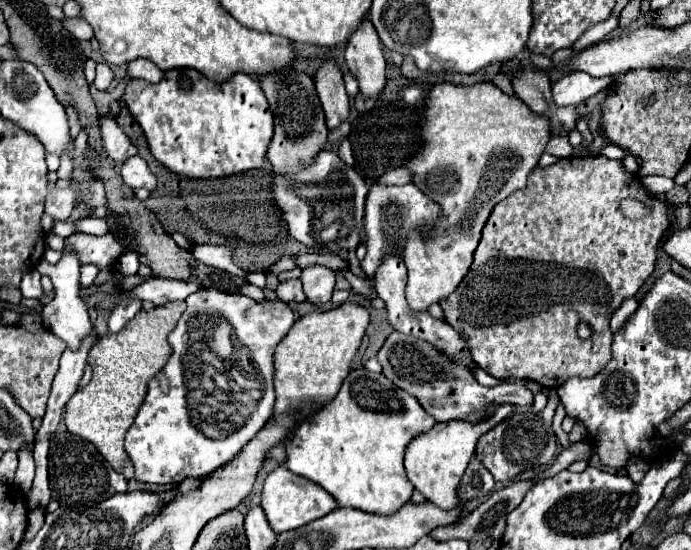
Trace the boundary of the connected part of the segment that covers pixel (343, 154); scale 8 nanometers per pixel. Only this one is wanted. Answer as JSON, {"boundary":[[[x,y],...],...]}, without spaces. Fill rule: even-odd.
{"boundary":[[[349,140],[341,142],[341,146],[339,146],[339,158],[347,164],[347,168],[355,168],[355,160],[353,160],[353,154],[351,154]]]}

